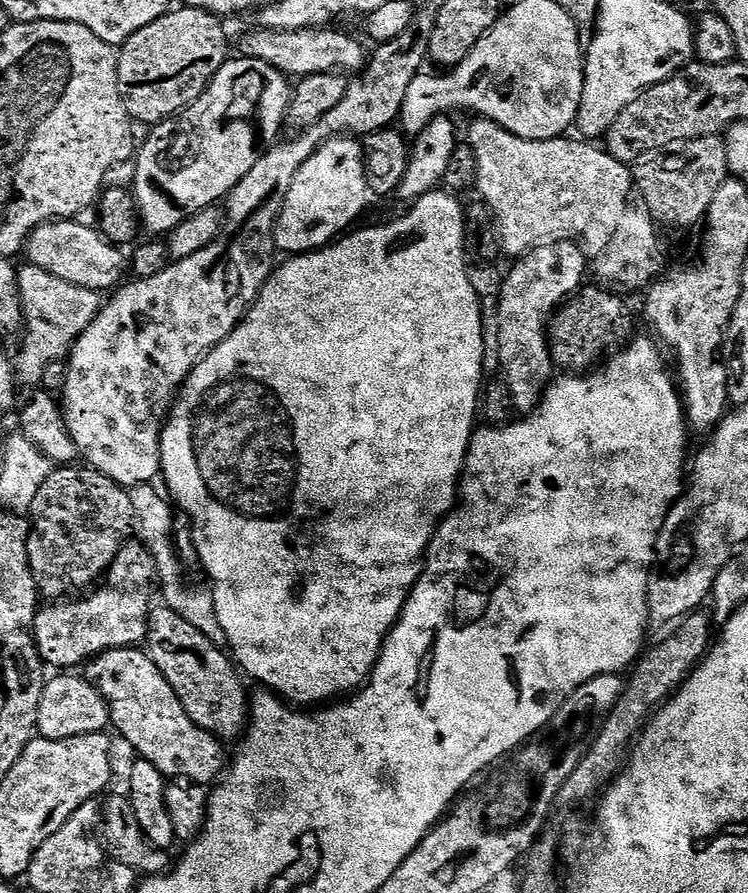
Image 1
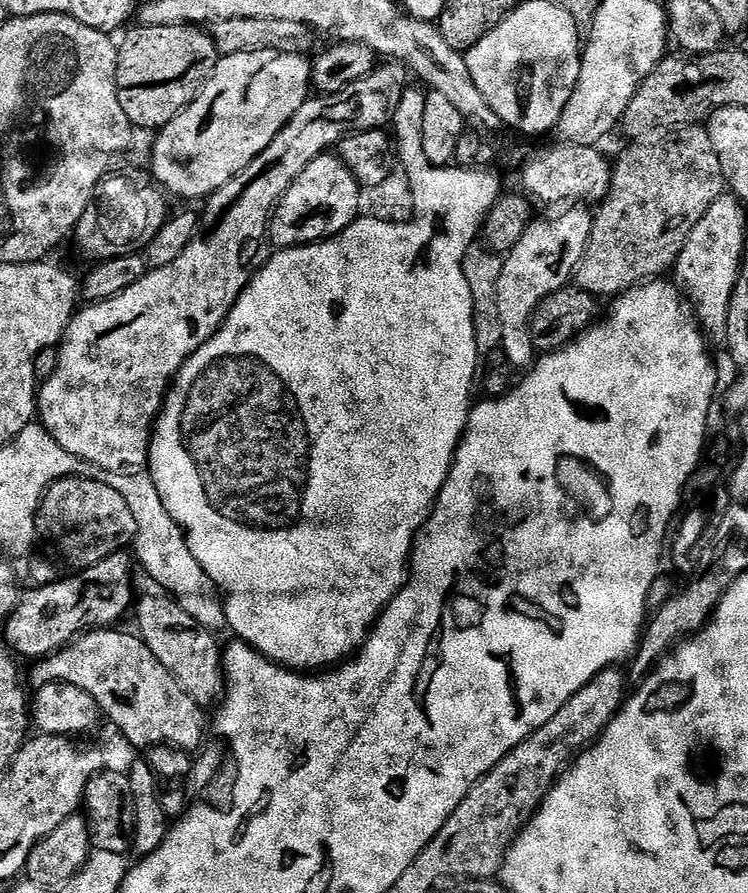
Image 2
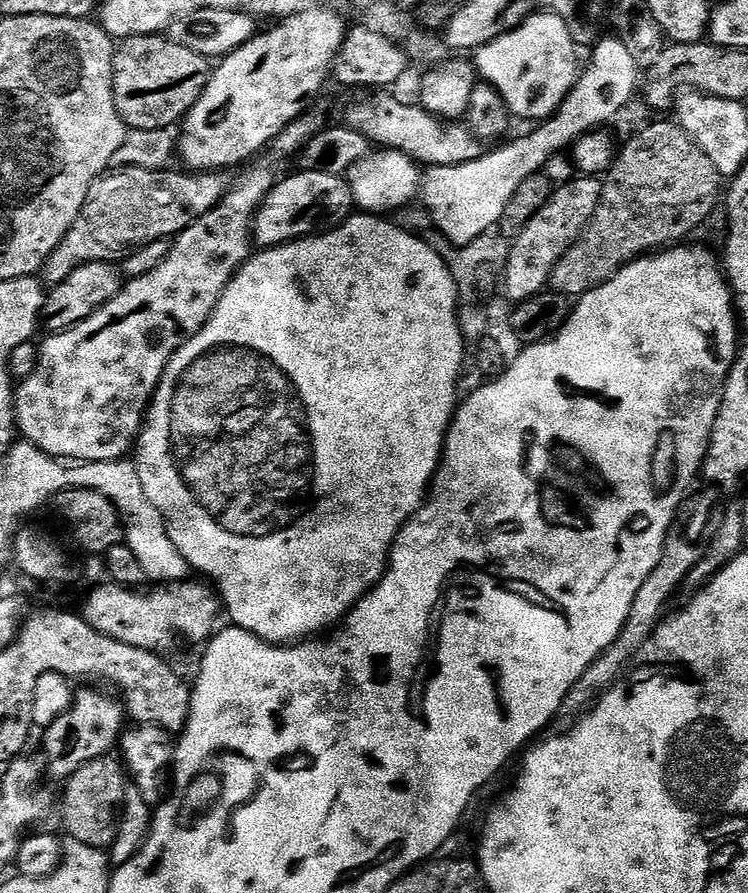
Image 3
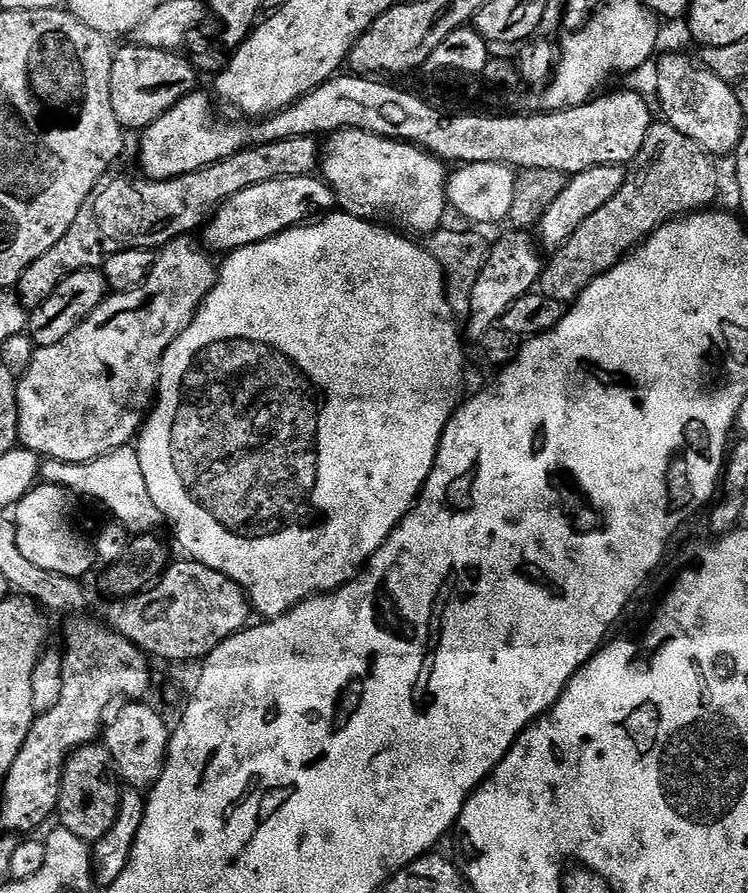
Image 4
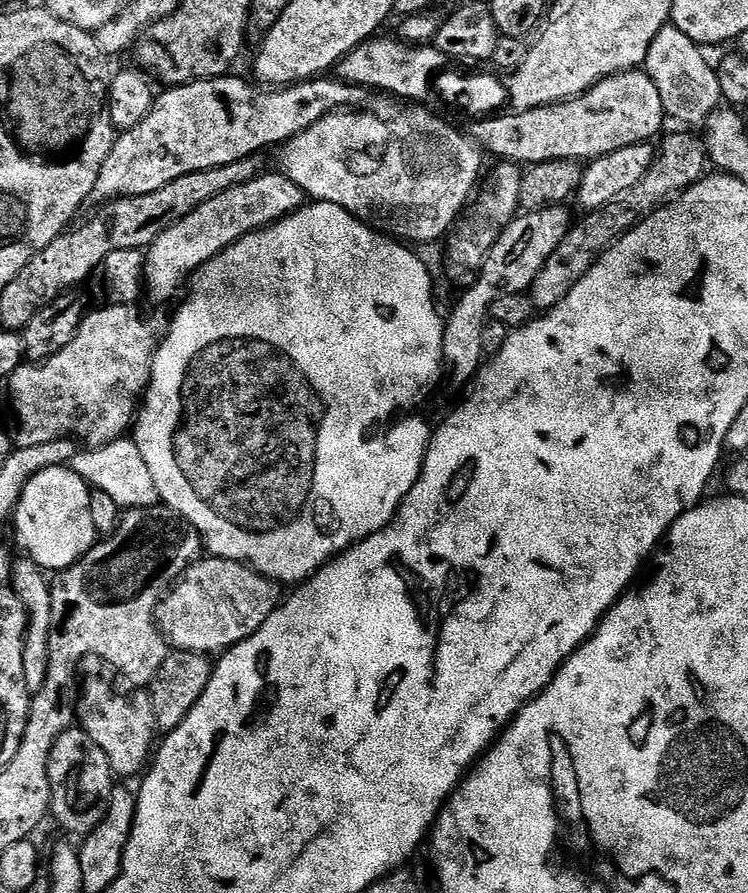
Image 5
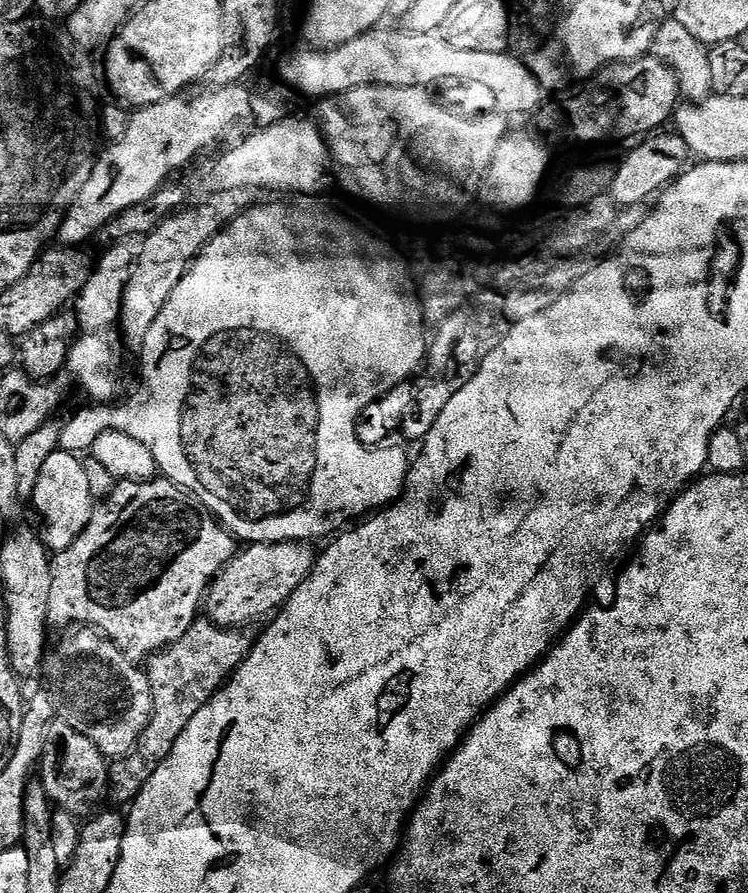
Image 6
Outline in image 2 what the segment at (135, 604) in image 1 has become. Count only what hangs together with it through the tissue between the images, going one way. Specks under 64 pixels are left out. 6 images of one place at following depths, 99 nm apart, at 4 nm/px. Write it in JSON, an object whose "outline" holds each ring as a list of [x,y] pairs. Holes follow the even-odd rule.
{"outline":[[[121,550],[83,569],[82,574],[72,574],[76,576],[69,580],[57,578],[50,584],[36,586],[33,592],[25,591],[7,617],[3,635],[23,659],[25,656],[28,662],[35,662],[62,651],[85,632],[119,625],[119,620],[134,608],[133,573],[133,553]]]}

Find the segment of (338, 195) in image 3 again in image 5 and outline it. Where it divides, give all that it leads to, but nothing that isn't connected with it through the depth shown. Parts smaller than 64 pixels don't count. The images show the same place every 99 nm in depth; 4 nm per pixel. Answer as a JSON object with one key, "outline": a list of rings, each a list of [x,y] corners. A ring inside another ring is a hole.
{"outline":[[[265,171],[256,179],[234,186],[214,198],[210,202],[202,202],[194,214],[186,214],[182,222],[174,222],[170,230],[158,234],[158,238],[144,252],[144,282],[146,296],[156,304],[164,304],[172,300],[180,292],[180,287],[188,280],[188,275],[199,273],[204,265],[218,254],[238,242],[251,232],[285,220],[293,212],[304,207],[306,197],[304,191],[283,171]]]}

